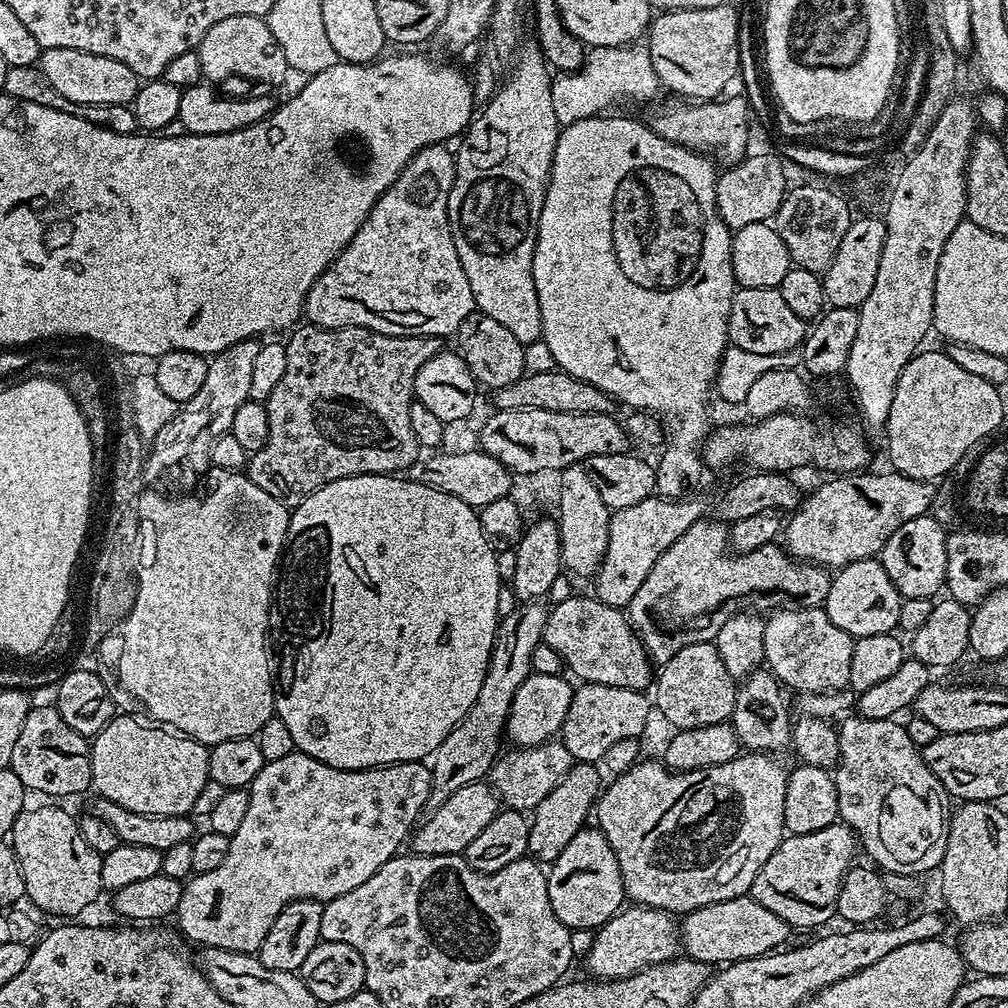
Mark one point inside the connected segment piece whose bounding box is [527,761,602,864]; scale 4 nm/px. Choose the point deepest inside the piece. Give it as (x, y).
(563, 813)

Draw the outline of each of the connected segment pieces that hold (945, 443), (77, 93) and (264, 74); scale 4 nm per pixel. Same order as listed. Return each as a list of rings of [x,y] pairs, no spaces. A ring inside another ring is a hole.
[[[921,350],[912,357],[910,363],[900,371],[900,377],[896,383],[894,390],[894,402],[890,402],[890,418],[888,419],[888,427],[886,435],[888,435],[888,460],[895,471],[900,472],[903,476],[909,476],[915,480],[927,480],[929,482],[939,481],[947,476],[948,472],[963,455],[971,453],[975,444],[979,440],[984,440],[1000,423],[1004,420],[1004,400],[1000,397],[1001,389],[997,385],[986,382],[986,378],[978,378],[978,374],[970,374],[970,370],[962,370],[962,366],[958,366],[958,362],[954,362],[954,358],[948,356],[947,351],[927,352]]]
[[[46,48],[41,51],[38,65],[41,74],[62,98],[70,98],[75,104],[90,106],[131,105],[142,83],[139,76],[126,66],[126,62],[114,62],[114,58],[102,58],[102,54],[86,54],[82,50]]]
[[[231,16],[214,22],[214,26],[206,30],[206,38],[202,38],[198,51],[202,77],[208,82],[232,80],[237,76],[240,80],[257,80],[260,84],[280,84],[290,76],[286,54],[263,16]]]

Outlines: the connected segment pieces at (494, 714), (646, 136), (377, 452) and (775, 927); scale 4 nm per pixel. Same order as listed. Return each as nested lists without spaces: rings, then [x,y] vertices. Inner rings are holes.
[[[540,602],[525,603],[521,607],[524,608],[521,612],[512,612],[509,616],[507,613],[497,623],[496,640],[492,643],[492,656],[488,660],[488,669],[486,670],[486,678],[482,682],[482,690],[478,690],[478,698],[474,698],[474,706],[470,706],[470,710],[462,718],[462,722],[458,722],[458,726],[453,732],[446,734],[446,738],[442,738],[442,746],[438,746],[438,750],[433,752],[430,757],[432,789],[428,795],[429,809],[436,808],[442,802],[446,802],[446,798],[450,798],[450,794],[454,794],[454,790],[462,790],[462,786],[470,786],[483,781],[501,755],[500,739],[503,741],[506,736],[512,699],[518,686],[522,686],[522,682],[526,682],[526,678],[533,671],[532,655],[535,654],[536,647],[541,647],[544,639],[544,627],[548,621],[548,612],[542,605],[543,603]]]
[[[612,114],[588,117],[573,124],[563,125],[560,129],[552,173],[548,179],[548,189],[542,206],[542,218],[538,222],[538,238],[534,246],[532,267],[534,286],[538,290],[538,302],[544,323],[542,338],[546,346],[550,346],[550,354],[554,354],[554,362],[559,371],[570,374],[582,382],[590,382],[590,386],[598,386],[598,390],[605,392],[613,401],[621,400],[622,403],[629,404],[629,409],[654,412],[665,421],[672,420],[672,428],[670,424],[666,432],[667,443],[670,442],[672,445],[661,454],[660,464],[655,465],[656,487],[661,497],[684,498],[700,480],[700,447],[710,431],[708,392],[710,396],[716,382],[716,371],[720,368],[720,360],[730,344],[728,320],[732,317],[732,299],[738,287],[732,265],[734,232],[726,226],[716,208],[718,168],[715,168],[717,165],[705,153],[662,139],[647,123],[639,124],[628,116],[610,115]]]
[[[297,327],[284,344],[286,371],[266,401],[270,438],[262,450],[249,455],[246,465],[250,482],[266,490],[270,498],[278,498],[290,510],[314,494],[314,490],[335,480],[347,476],[400,474],[411,466],[414,462],[410,430],[410,406],[414,403],[412,383],[423,364],[442,351],[438,336],[391,336],[369,328],[303,327]]]
[[[750,894],[685,912],[678,927],[683,955],[709,966],[723,966],[732,964],[735,960],[766,956],[769,952],[783,949],[789,943],[788,932],[790,933],[786,921],[778,918],[778,914],[766,910],[766,906],[762,906],[762,902]]]

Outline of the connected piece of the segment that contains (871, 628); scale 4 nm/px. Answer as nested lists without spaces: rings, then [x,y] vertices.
[[[873,558],[855,560],[839,569],[832,577],[830,594],[826,594],[822,607],[838,630],[846,630],[846,634],[859,638],[892,632],[899,622],[901,603],[901,594],[894,582],[890,582],[890,574],[886,574],[879,559]]]

